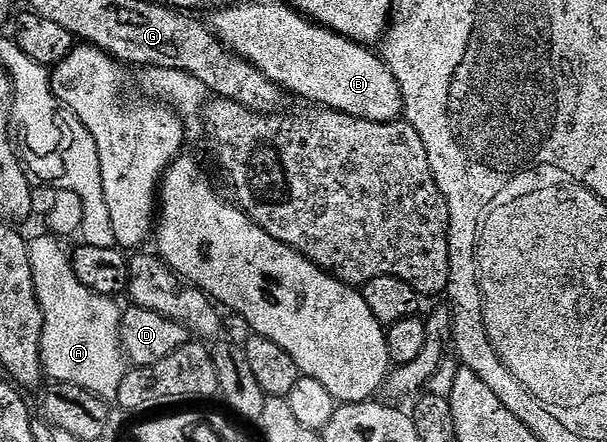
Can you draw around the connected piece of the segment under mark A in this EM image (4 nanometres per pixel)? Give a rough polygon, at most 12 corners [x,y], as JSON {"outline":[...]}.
{"outline":[[54,237],[29,242],[43,369],[114,400],[120,307]]}

